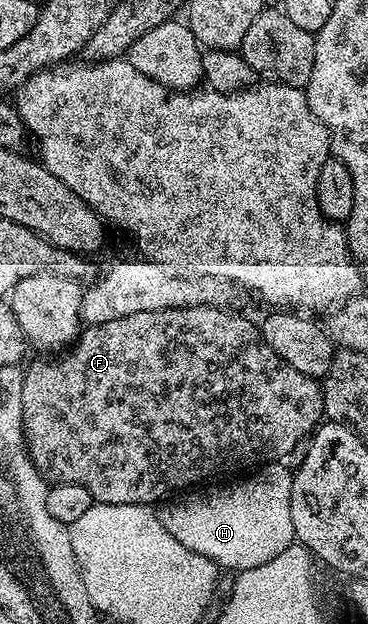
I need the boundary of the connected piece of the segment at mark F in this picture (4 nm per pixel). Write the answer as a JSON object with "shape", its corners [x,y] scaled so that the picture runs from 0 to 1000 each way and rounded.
{"shape":[[[590,489],[584,492],[476,492],[473,495],[418,495],[408,502],[353,502],[353,508],[321,508],[321,514],[288,514],[285,518],[255,518],[231,522],[204,550],[149,572],[98,572],[109,575],[92,577],[79,585],[76,596],[65,601],[68,617],[87,622],[79,623],[76,635],[71,631],[63,635],[60,644],[65,647],[65,700],[71,715],[79,729],[87,731],[87,742],[109,755],[109,760],[144,776],[198,774],[201,777],[223,777],[223,784],[242,787],[250,792],[253,801],[266,806],[296,806],[299,809],[424,809],[413,806],[451,798],[465,787],[489,787],[497,780],[530,782],[530,774],[543,774],[552,768],[576,768],[584,761],[614,760],[617,755],[663,755],[658,758],[674,758],[688,752],[715,748],[717,744],[780,737],[780,729],[815,708],[818,715],[875,676],[880,630],[872,615],[861,609],[845,607],[832,598],[810,598],[810,591],[799,591],[799,585],[777,585],[777,579],[766,579],[766,572],[755,572],[755,566],[745,566],[745,559],[734,559],[734,553],[723,553],[707,526],[693,516],[685,519],[668,506],[639,505],[630,498],[606,498],[609,495],[606,490]]]}

